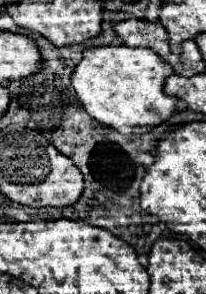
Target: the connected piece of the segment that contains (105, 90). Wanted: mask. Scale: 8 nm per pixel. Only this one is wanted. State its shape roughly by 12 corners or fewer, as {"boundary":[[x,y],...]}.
{"boundary":[[150,48],[84,50],[72,86],[120,134],[176,114],[174,70]]}

